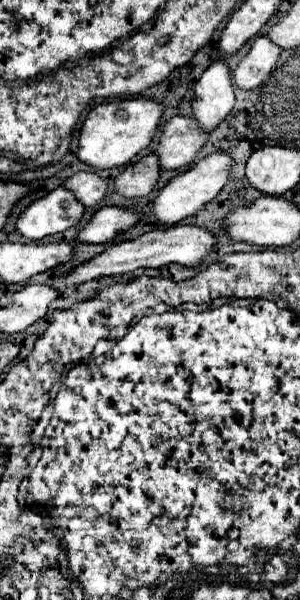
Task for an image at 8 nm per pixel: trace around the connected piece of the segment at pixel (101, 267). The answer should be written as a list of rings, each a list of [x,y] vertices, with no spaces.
[[[175,224],[169,226],[165,230],[151,230],[135,240],[129,242],[119,242],[109,246],[103,254],[95,256],[93,260],[77,266],[73,270],[73,274],[61,278],[67,284],[81,284],[81,282],[89,282],[95,280],[99,276],[119,276],[119,274],[127,274],[127,272],[135,272],[139,268],[161,268],[165,264],[181,264],[181,266],[189,266],[195,268],[203,262],[203,258],[209,256],[209,252],[213,250],[213,246],[217,244],[217,238],[211,230],[201,228],[201,226],[185,226],[185,224]]]

